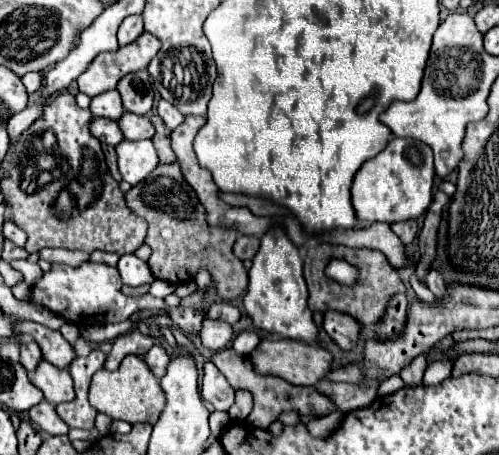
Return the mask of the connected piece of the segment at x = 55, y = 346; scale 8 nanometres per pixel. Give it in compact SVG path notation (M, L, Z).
M22 321L22 323L16 325L16 335L20 335L20 333L32 335L42 349L44 359L50 361L52 365L60 367L60 369L70 367L70 363L76 357L74 347L60 335L60 331L52 331L44 325L38 325L38 323L32 323L32 321Z

